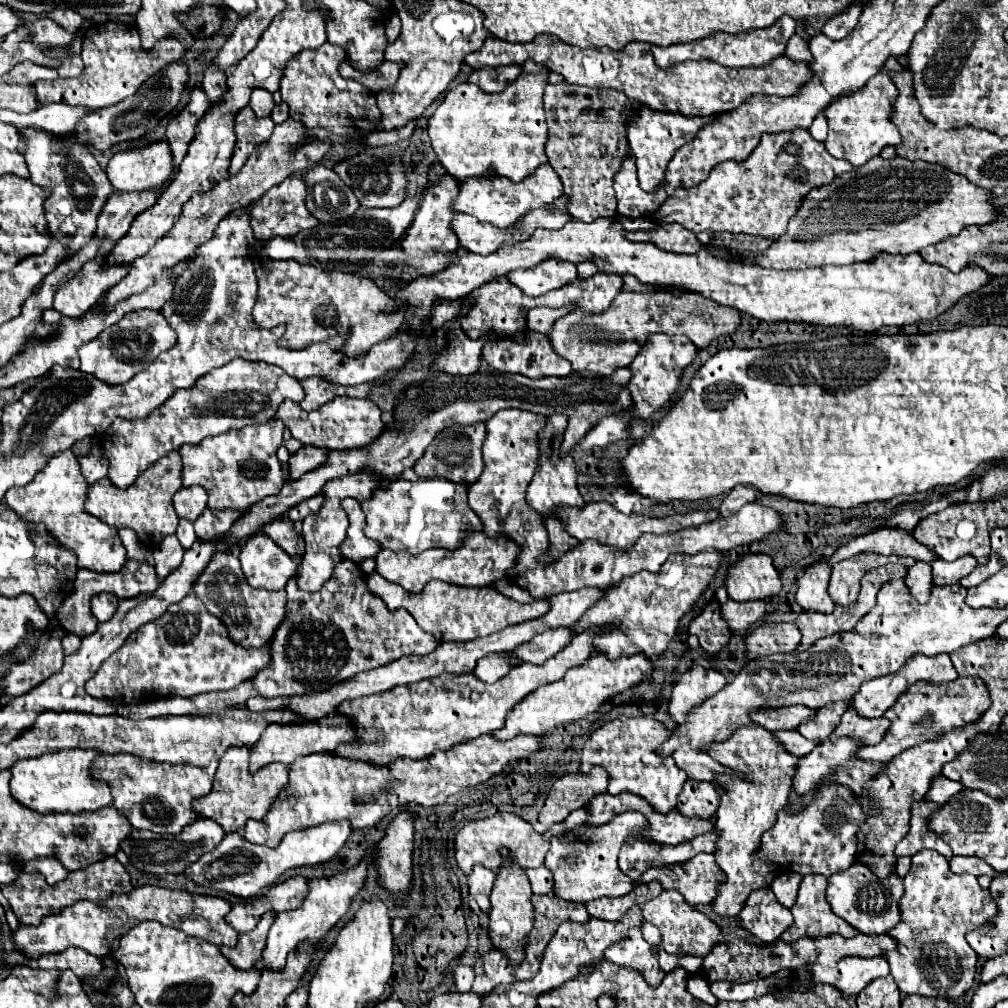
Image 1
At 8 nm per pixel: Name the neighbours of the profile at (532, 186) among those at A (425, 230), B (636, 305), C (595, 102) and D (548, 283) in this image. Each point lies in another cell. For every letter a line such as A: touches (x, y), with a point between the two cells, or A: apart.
A: touches (456, 198)
B: apart
C: touches (558, 176)
D: apart

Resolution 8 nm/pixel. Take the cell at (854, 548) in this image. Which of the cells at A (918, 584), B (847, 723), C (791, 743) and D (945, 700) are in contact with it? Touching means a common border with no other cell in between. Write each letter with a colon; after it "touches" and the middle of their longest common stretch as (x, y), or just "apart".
A: touches (924, 561)
B: apart
C: apart
D: apart

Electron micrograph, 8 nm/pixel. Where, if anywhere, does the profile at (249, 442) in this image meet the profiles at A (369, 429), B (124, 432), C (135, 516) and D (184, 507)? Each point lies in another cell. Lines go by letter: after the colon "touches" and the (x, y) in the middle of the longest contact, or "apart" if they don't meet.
A: touches (280, 421)
B: touches (224, 432)
C: touches (181, 467)
D: touches (202, 487)

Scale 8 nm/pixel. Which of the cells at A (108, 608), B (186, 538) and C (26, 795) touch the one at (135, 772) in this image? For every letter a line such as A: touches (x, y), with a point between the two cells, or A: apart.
A: apart
B: apart
C: touches (102, 779)

